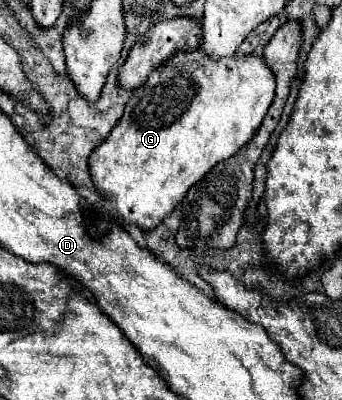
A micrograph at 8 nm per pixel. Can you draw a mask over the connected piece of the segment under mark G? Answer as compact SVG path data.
M201 49L175 53L149 75L145 85L133 91L123 117L117 121L109 137L91 153L89 171L93 183L105 197L107 205L115 207L115 217L121 219L123 227L133 223L139 229L153 229L175 209L191 185L253 139L273 97L275 75L263 57L243 55L213 59Z

